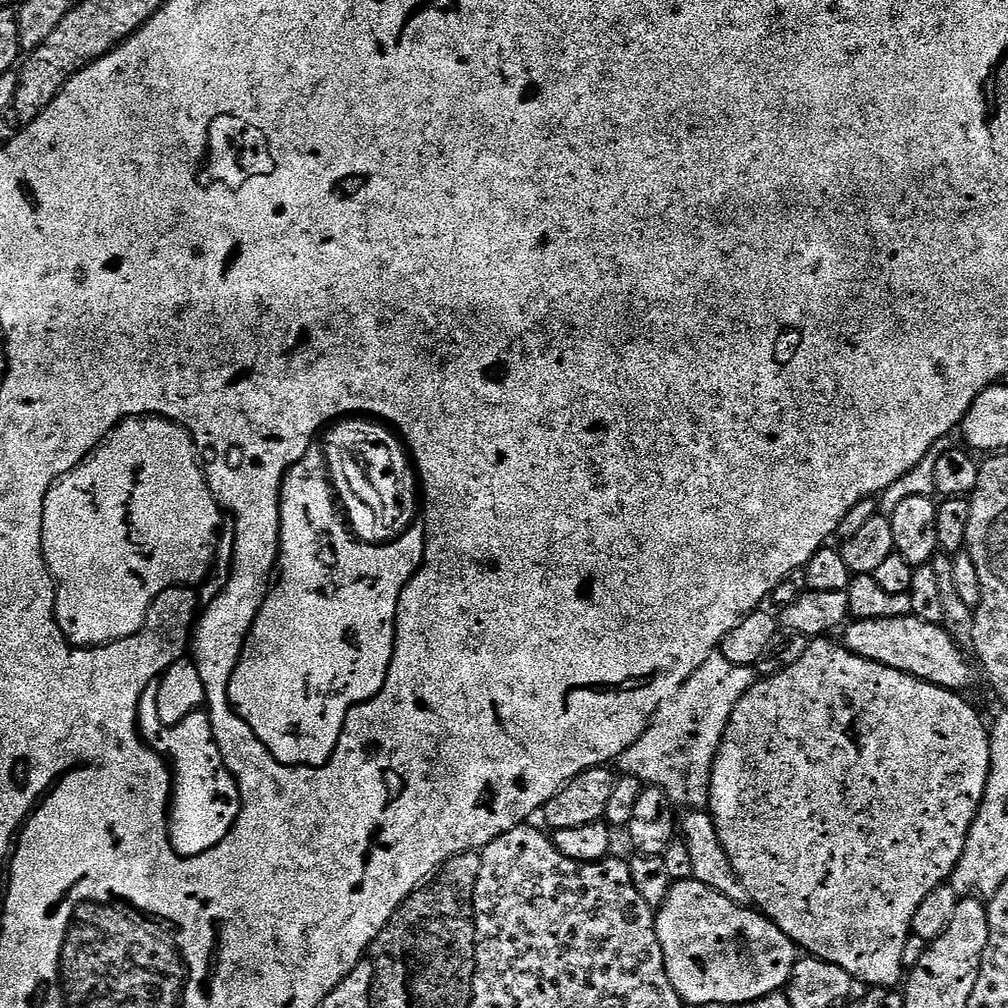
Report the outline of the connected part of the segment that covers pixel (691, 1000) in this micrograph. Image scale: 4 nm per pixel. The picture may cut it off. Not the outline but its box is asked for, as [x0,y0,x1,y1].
[656,880,798,1006]

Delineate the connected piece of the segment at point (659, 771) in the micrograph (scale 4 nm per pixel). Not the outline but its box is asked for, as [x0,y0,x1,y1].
[616,650,756,810]

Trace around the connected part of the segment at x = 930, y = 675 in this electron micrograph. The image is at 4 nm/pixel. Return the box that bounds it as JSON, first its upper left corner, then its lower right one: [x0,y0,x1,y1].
[842,615,972,693]

